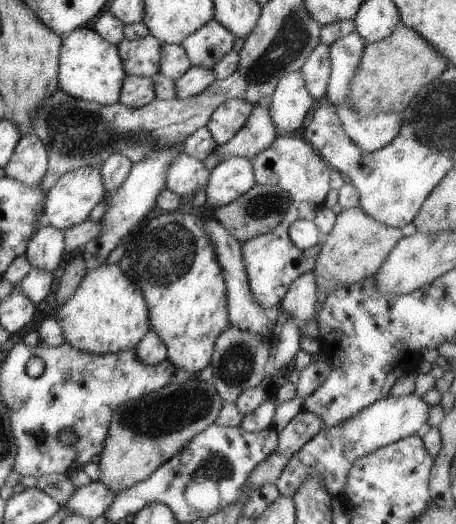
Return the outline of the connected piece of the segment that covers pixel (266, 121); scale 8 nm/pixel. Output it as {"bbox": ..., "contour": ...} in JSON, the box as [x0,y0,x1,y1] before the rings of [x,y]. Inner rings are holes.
{"bbox":[212,102,277,161],"contour":[[[266,102],[255,104],[253,113],[246,124],[227,142],[217,144],[212,156],[217,161],[225,161],[232,157],[253,159],[260,154],[277,137],[270,110]]]}

